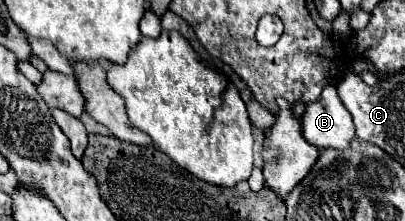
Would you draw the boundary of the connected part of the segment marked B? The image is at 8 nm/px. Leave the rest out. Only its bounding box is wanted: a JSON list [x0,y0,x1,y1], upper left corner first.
[302,85,354,149]

